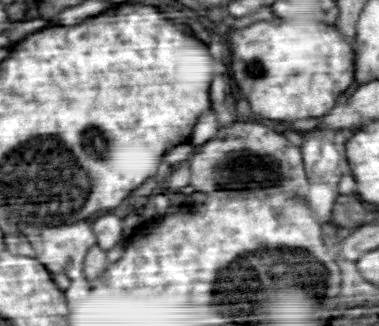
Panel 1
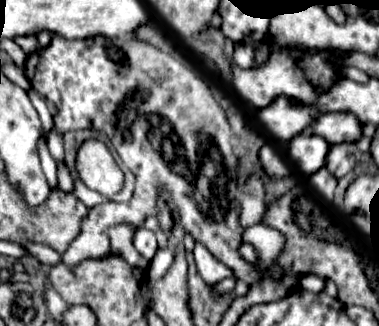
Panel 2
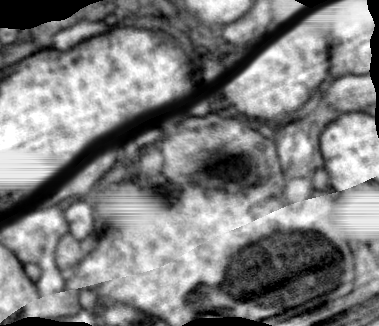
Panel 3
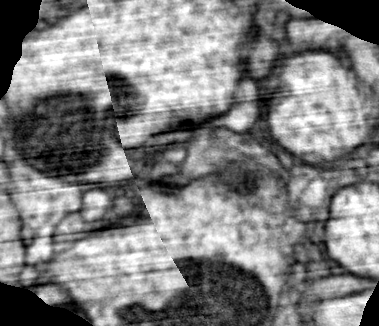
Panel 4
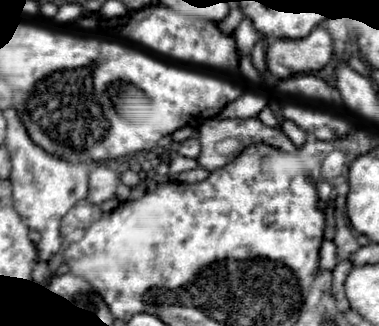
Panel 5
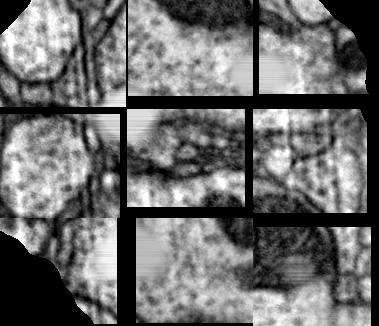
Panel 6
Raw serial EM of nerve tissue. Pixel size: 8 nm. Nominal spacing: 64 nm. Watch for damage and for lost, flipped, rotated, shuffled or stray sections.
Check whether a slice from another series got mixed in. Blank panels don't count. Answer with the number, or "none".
2

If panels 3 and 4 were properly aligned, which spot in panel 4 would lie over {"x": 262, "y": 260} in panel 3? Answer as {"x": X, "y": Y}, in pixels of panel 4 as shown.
{"x": 193, "y": 278}

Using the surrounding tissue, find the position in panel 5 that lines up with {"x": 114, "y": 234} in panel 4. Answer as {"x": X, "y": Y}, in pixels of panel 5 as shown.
{"x": 124, "y": 213}

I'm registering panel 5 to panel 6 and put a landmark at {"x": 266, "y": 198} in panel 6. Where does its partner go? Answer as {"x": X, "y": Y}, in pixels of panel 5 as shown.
{"x": 100, "y": 140}

